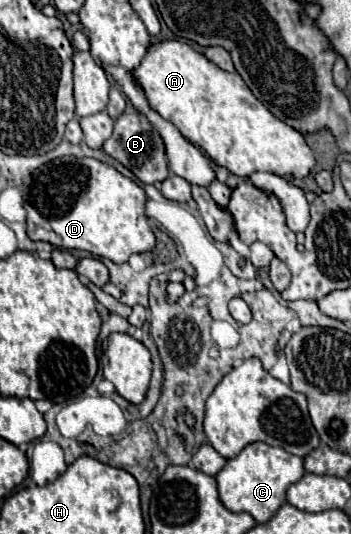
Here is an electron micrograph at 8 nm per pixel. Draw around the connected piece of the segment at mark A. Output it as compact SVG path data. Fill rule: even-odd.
M161 40L153 42L141 60L141 64L133 70L133 78L137 86L143 90L149 106L165 120L177 126L177 130L195 146L205 150L205 154L219 166L225 166L231 174L237 176L249 176L255 170L287 176L293 174L297 178L303 178L311 172L315 166L313 152L305 144L303 134L299 134L295 128L289 128L285 122L277 120L247 88L247 84L241 80L237 72L221 72L217 64L211 60L205 60L205 56L197 50L193 50L189 44L179 40Z

